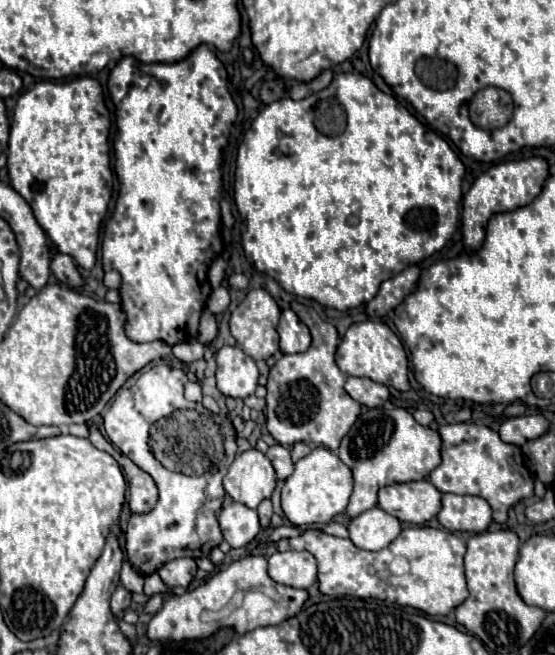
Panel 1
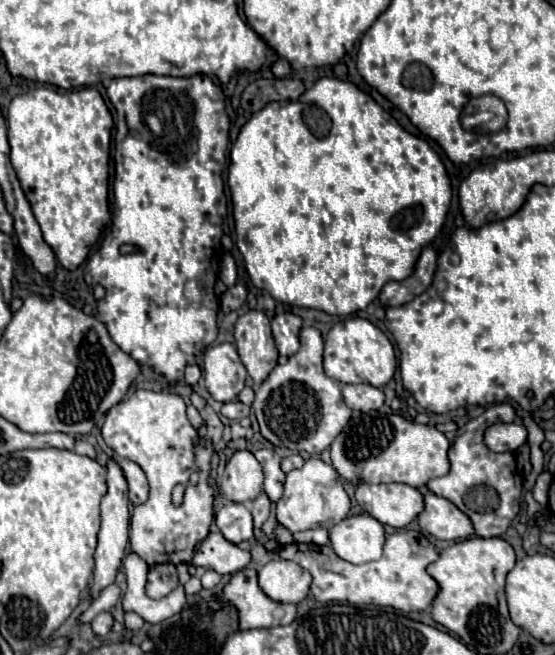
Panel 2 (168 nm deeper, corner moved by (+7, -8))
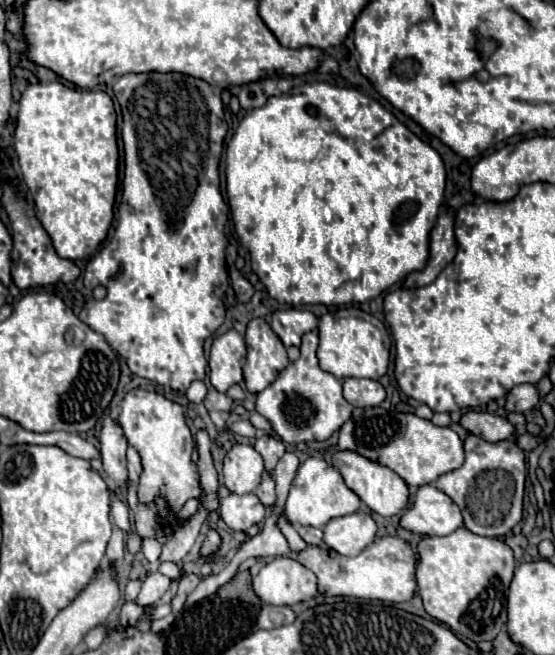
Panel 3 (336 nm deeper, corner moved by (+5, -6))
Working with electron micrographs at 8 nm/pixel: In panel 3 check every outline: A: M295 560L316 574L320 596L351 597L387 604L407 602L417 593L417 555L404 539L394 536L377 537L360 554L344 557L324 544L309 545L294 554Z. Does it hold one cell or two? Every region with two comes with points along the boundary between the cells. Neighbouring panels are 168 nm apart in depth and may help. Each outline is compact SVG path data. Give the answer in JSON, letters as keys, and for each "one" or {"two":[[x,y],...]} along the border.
{"A":"one"}

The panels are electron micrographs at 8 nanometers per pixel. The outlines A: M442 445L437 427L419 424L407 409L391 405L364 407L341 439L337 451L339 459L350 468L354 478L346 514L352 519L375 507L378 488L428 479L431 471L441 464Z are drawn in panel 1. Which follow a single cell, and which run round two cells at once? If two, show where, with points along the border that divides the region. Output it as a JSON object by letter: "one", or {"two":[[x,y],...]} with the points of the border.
{"A":"one"}

